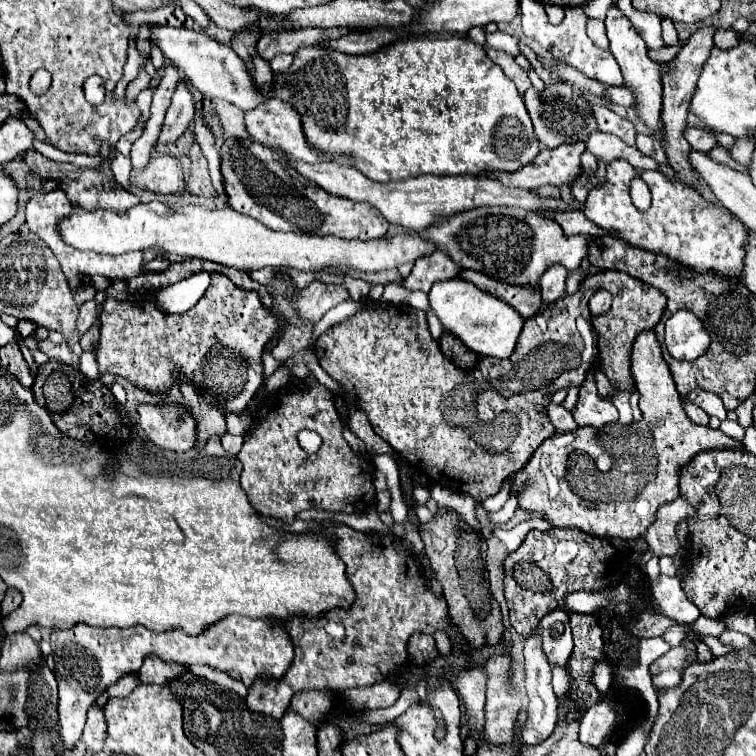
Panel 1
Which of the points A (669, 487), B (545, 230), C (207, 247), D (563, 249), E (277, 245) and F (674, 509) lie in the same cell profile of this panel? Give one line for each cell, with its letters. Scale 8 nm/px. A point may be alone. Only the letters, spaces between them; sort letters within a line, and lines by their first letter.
A
B D
C E
F

